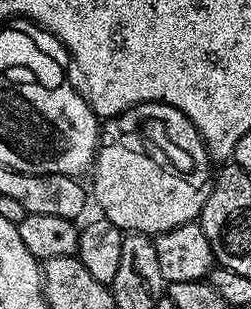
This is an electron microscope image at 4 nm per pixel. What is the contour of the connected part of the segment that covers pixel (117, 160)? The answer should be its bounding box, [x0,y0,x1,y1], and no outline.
[91,142,205,236]

